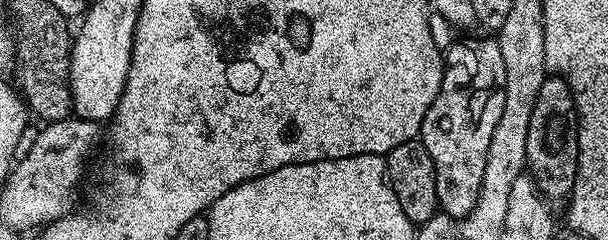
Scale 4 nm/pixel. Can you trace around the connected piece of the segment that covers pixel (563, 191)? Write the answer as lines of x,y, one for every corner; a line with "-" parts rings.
559,75
545,76
534,111
530,115
530,127
526,130
526,169
535,179
536,186
549,202
563,202
571,197
576,178
578,159
578,123
576,104
570,87

